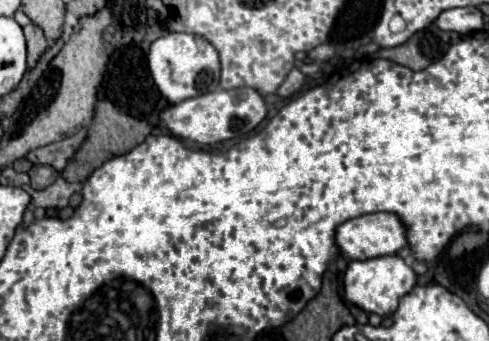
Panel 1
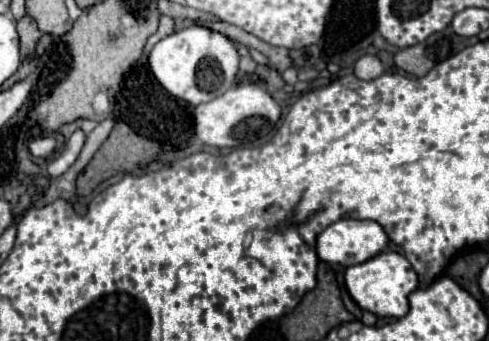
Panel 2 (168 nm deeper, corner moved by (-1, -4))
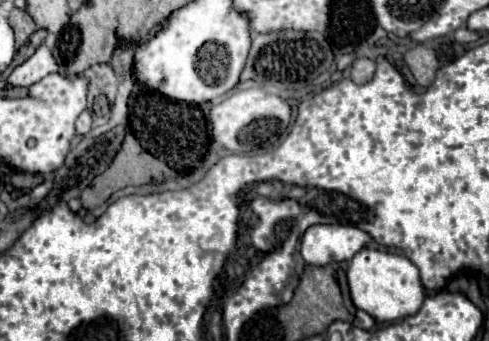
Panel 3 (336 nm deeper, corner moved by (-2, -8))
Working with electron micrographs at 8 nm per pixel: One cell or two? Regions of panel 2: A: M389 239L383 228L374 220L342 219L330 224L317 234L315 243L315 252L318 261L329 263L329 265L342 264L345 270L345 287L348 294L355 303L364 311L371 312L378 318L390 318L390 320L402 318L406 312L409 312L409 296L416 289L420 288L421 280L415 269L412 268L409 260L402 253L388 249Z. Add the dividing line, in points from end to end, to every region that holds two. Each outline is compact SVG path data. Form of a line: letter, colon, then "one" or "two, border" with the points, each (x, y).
A: two, border (387, 249), (383, 249), (359, 263), (346, 267)

